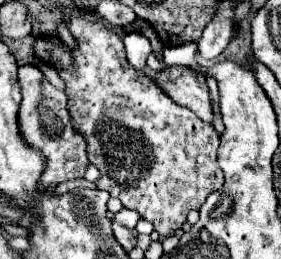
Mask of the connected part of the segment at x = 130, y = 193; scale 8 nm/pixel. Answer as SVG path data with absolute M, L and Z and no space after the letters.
M73 18L65 24L77 38L79 50L71 52L75 70L59 70L59 76L67 86L65 92L69 96L73 124L87 138L89 160L101 170L97 188L119 198L125 208L137 210L145 220L155 224L155 230L163 238L167 238L183 226L191 210L199 210L205 198L223 186L223 172L217 164L219 134L211 124L201 122L189 108L173 102L149 76L129 66L121 36L101 22L91 22L87 18Z

